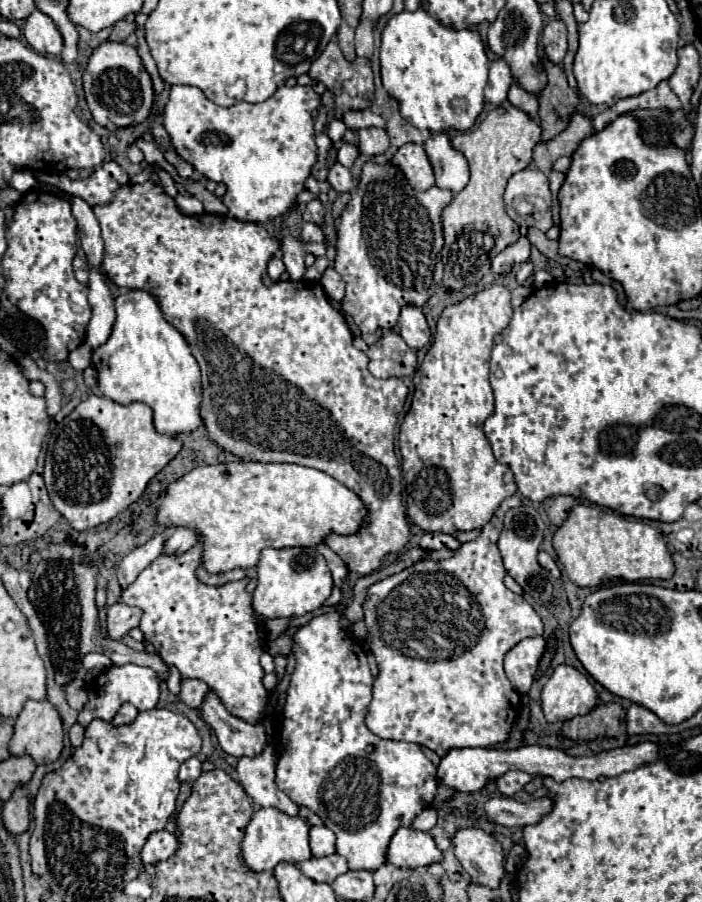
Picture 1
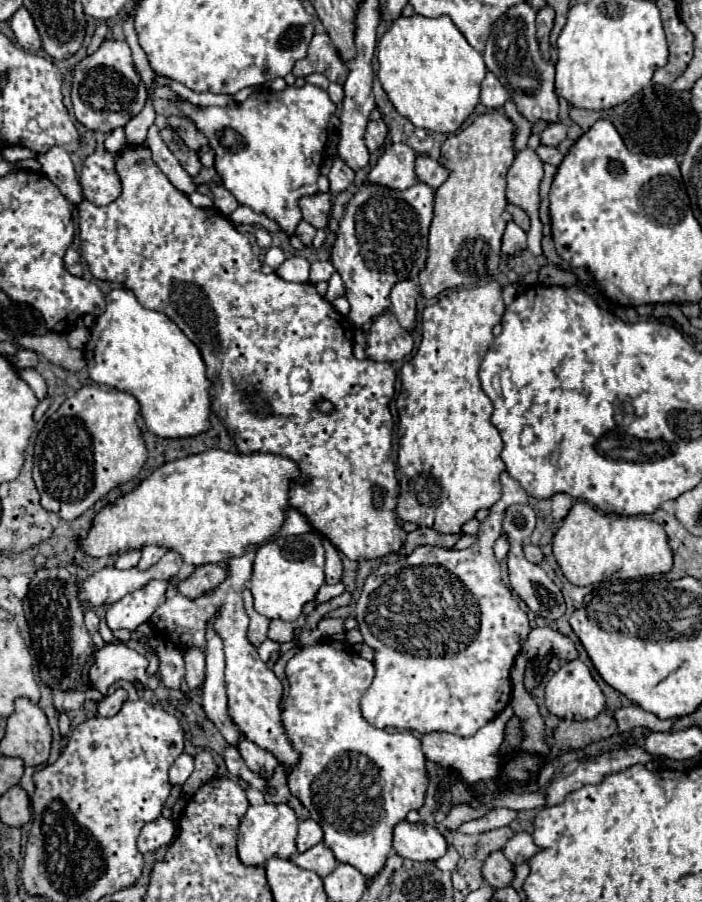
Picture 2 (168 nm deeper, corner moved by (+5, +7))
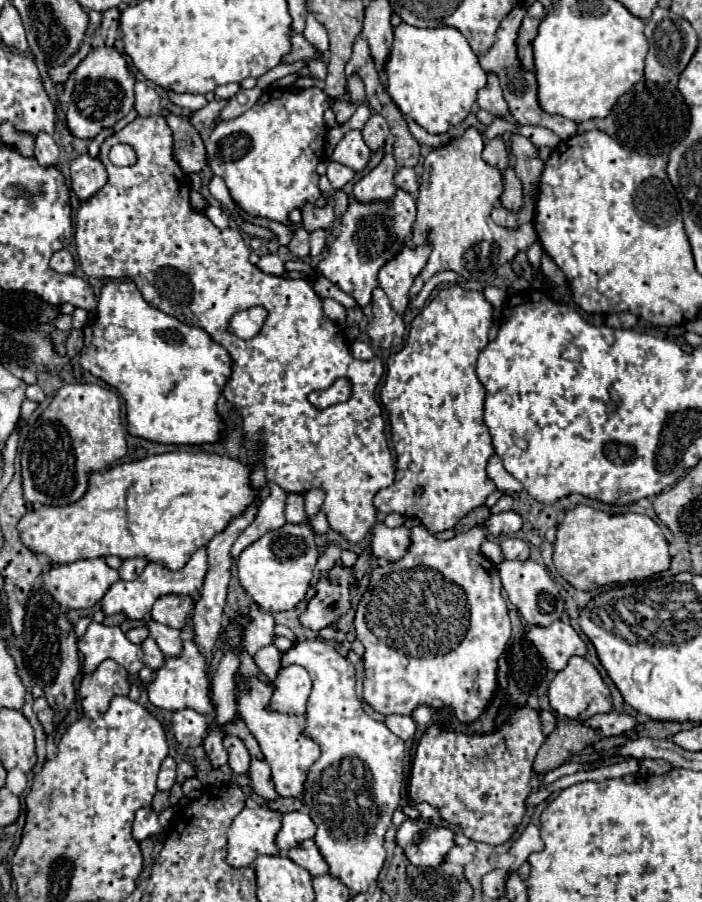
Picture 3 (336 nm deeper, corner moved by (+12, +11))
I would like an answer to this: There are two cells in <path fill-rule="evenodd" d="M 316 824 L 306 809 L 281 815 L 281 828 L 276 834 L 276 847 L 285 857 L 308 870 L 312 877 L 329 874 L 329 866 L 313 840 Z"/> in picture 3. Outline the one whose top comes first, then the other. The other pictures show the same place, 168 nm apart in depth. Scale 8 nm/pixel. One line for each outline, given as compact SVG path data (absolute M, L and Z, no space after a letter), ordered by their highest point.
M306 809L281 815L281 828L276 834L276 847L281 853L296 848L304 840L314 839L316 824Z
M313 839L300 842L296 848L284 852L285 857L293 860L298 866L308 870L312 877L329 874L329 866L320 853L319 847Z

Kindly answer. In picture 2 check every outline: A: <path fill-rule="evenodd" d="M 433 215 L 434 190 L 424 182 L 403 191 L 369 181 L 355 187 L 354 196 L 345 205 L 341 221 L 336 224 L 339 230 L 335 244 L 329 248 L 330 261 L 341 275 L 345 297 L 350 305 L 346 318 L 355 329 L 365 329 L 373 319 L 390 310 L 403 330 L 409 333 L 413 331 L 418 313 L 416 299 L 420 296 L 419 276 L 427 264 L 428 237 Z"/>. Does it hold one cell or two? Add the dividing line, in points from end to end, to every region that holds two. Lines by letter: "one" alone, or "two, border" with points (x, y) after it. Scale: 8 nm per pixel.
A: two, border (418, 286), (412, 280), (399, 281), (389, 292), (389, 309)

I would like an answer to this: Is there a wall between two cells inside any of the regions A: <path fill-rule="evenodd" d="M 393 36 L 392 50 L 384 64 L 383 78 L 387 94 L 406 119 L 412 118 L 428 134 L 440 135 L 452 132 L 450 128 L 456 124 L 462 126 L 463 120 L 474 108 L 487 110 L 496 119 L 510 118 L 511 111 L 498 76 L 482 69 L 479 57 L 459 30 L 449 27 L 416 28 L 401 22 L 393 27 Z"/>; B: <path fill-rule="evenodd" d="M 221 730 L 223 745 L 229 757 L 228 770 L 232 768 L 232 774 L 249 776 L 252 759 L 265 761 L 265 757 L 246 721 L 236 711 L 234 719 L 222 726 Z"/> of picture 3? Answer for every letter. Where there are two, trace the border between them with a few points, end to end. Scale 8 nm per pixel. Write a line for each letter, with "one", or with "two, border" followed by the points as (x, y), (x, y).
A: two, border (487, 73), (486, 83), (476, 95), (476, 107)
B: two, border (223, 736), (234, 735), (253, 758)

